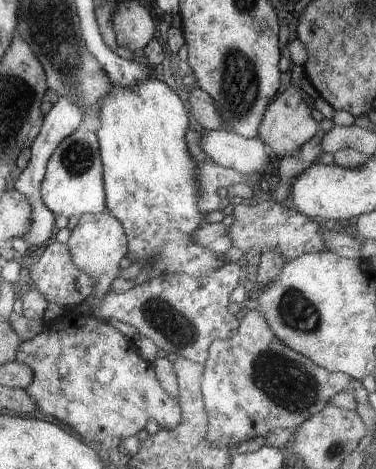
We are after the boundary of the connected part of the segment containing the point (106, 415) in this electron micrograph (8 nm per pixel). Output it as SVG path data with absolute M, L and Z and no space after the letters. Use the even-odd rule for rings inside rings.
M92 315L89 319L75 317L75 323L63 319L52 320L34 339L19 345L17 360L33 370L32 382L26 390L45 415L67 423L87 441L107 444L113 437L124 440L135 436L138 431L144 429L149 419L155 419L162 427L161 431L167 432L181 421L180 403L161 387L151 363L142 359L137 352L136 346L128 337L113 328L108 321Z

